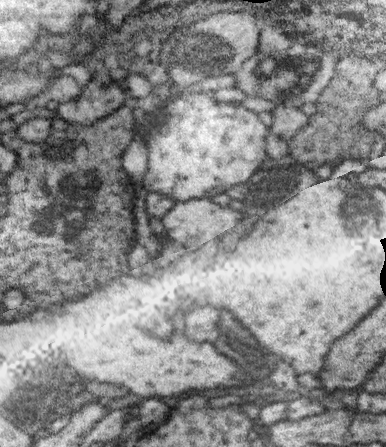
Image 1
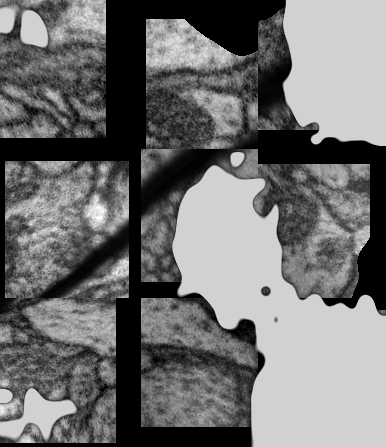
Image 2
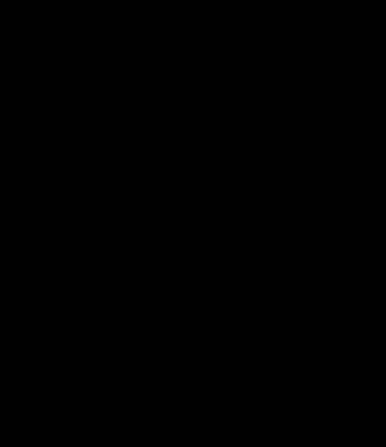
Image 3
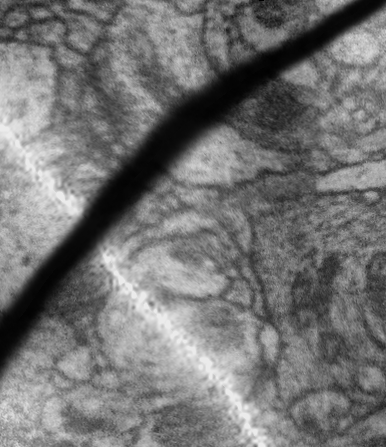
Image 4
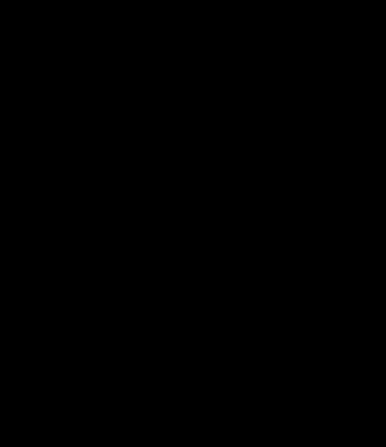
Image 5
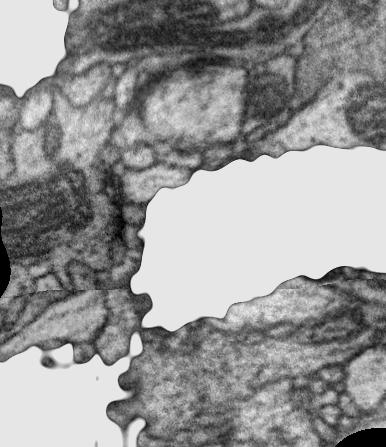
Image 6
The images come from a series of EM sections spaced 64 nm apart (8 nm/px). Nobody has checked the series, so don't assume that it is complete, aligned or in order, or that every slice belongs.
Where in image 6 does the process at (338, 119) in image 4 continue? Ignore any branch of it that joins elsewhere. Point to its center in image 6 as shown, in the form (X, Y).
(79, 318)

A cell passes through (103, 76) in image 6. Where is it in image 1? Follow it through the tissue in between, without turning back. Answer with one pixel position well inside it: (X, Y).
(98, 100)

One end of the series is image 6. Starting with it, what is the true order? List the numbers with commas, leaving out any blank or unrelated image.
6, 2, 1, 4

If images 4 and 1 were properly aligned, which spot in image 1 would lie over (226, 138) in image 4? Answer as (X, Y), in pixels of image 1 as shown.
(69, 365)

